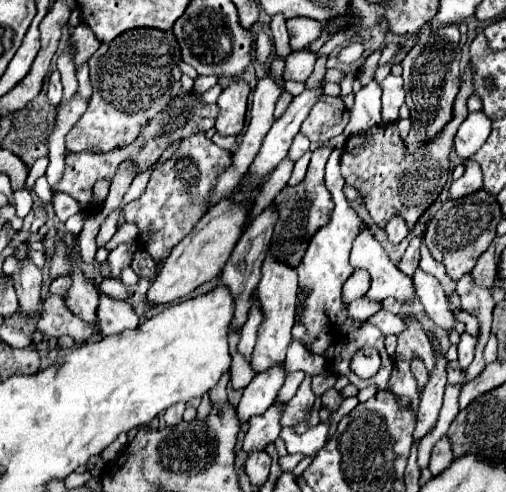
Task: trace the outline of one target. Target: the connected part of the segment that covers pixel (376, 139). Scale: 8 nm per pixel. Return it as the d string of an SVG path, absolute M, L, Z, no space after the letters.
M466 68L460 92L454 102L452 122L442 130L438 138L434 138L430 144L420 148L420 152L416 152L410 158L404 152L404 144L400 140L396 124L378 124L376 128L364 132L364 136L348 138L340 164L342 176L346 184L356 188L364 196L366 210L370 212L370 216L380 228L386 226L386 222L394 212L404 214L408 228L412 228L414 222L420 218L420 214L438 198L438 194L442 192L448 180L448 172L450 172L448 154L450 154L452 138L468 114L466 100L470 94L472 94L472 78L470 78L470 68Z

